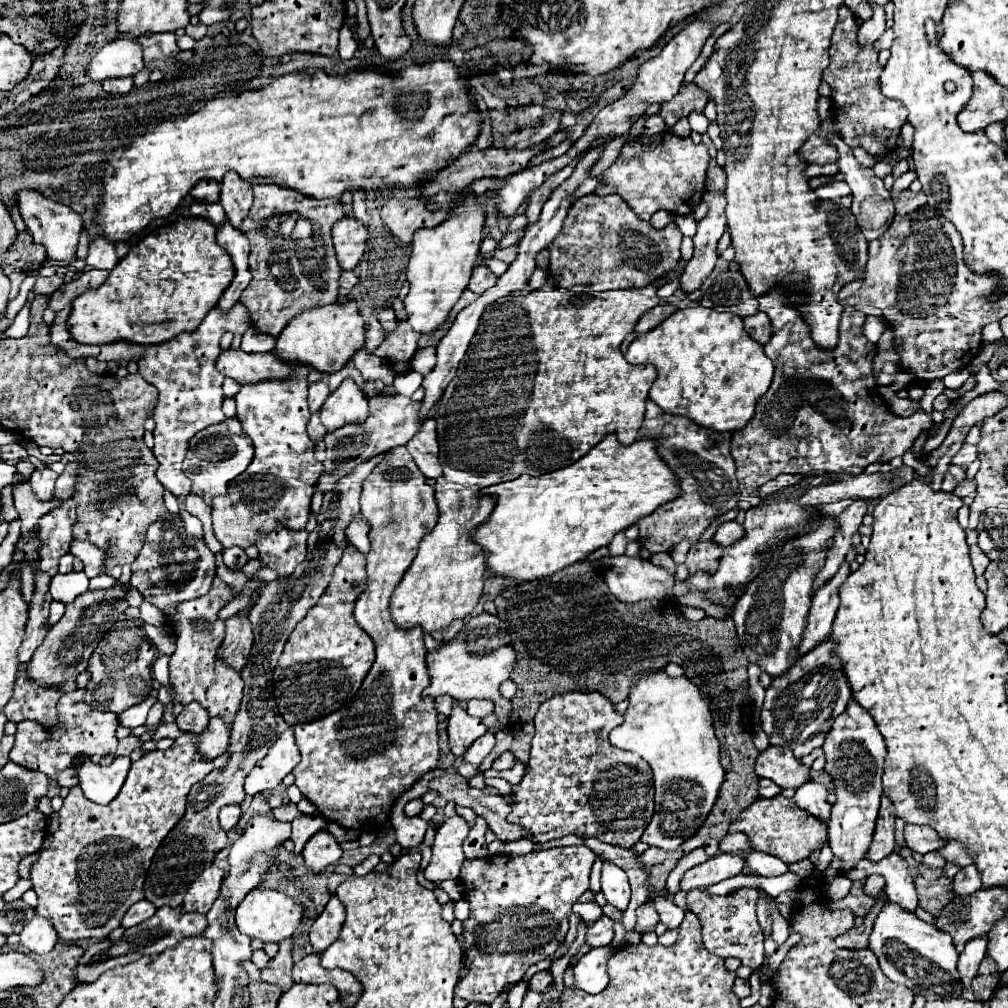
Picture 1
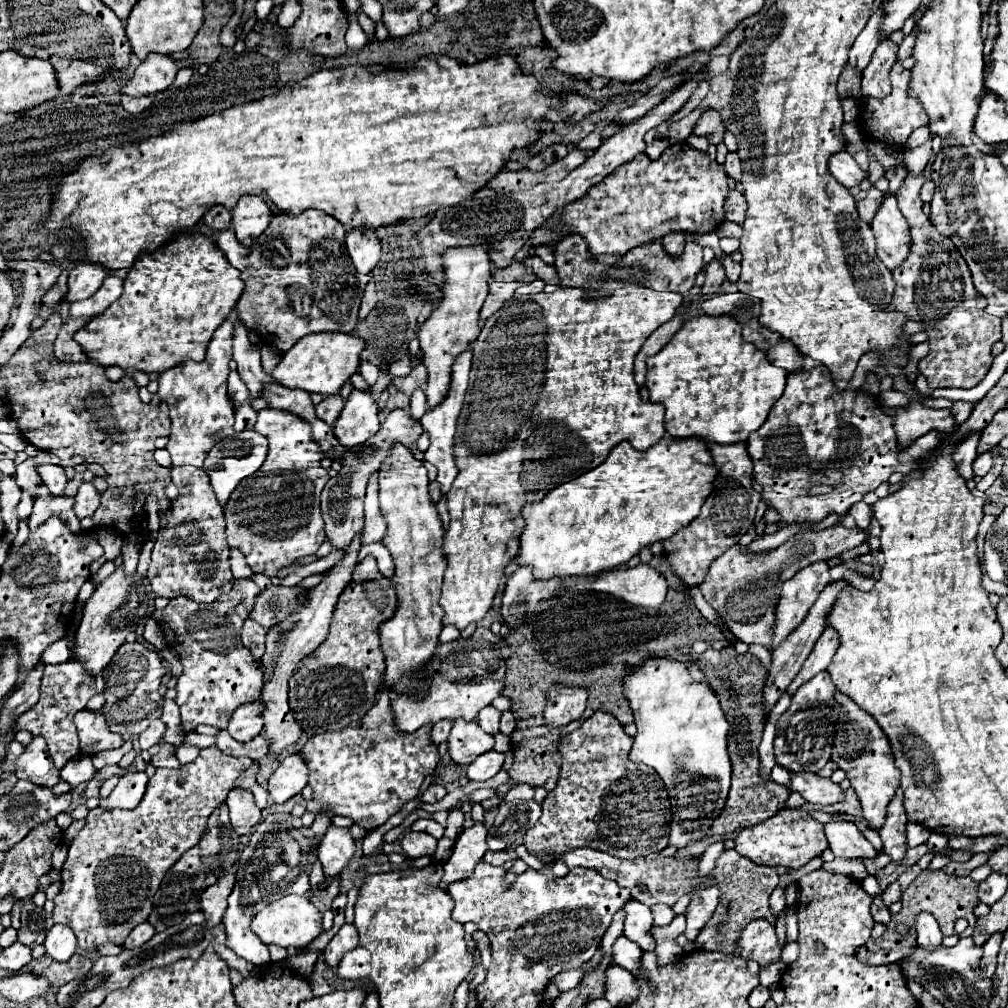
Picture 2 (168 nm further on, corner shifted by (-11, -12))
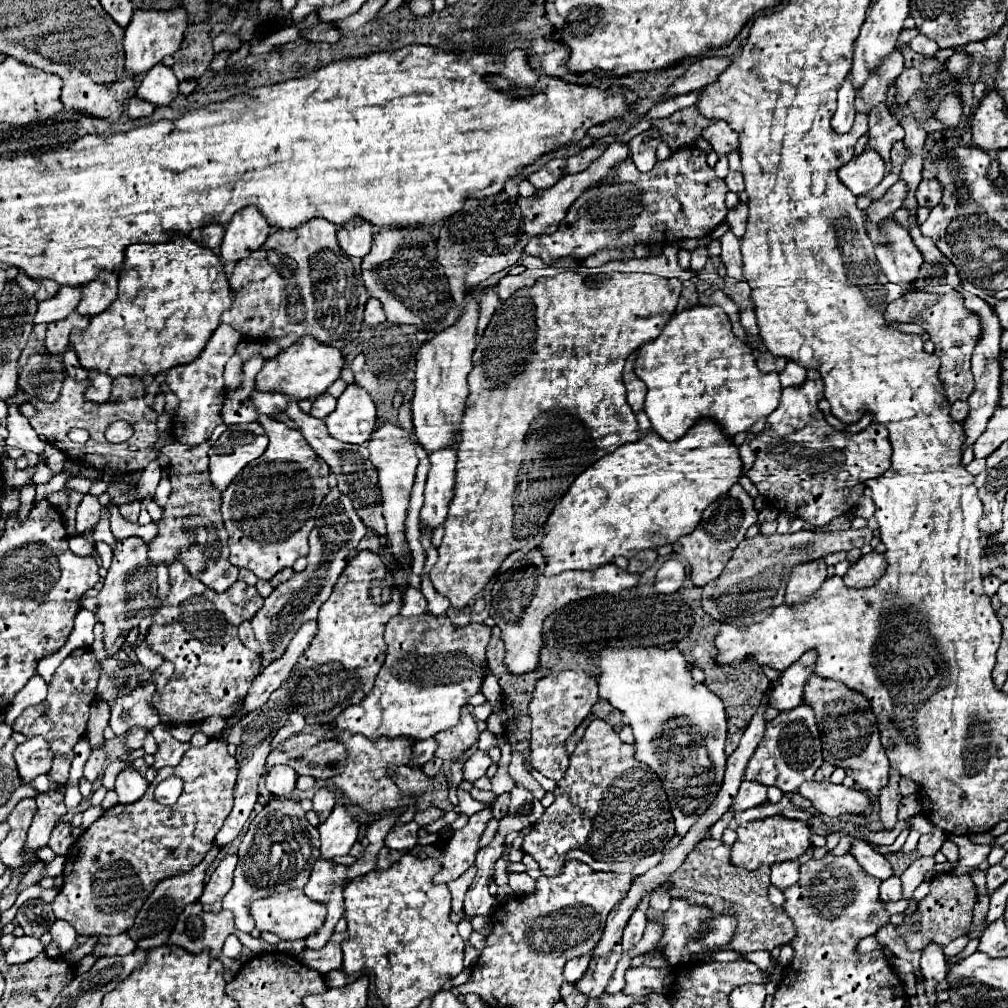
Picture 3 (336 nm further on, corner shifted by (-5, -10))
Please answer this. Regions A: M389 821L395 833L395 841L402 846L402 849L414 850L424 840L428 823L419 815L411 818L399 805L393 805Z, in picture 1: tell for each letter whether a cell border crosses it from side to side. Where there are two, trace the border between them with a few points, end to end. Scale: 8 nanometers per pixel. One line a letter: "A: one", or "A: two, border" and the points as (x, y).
A: one

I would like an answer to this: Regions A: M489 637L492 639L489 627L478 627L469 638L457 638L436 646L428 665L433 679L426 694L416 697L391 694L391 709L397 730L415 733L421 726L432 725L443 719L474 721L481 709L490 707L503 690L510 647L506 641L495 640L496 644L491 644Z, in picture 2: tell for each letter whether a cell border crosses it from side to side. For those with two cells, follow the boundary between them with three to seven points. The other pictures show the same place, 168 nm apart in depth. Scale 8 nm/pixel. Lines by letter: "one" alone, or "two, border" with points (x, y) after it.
A: one

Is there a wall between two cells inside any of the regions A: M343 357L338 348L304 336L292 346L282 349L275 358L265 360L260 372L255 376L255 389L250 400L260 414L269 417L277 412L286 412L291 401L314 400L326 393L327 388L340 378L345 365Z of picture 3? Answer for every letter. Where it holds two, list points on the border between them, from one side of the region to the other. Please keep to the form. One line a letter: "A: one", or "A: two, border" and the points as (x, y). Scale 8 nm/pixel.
A: two, border (255, 389), (284, 393), (292, 400)

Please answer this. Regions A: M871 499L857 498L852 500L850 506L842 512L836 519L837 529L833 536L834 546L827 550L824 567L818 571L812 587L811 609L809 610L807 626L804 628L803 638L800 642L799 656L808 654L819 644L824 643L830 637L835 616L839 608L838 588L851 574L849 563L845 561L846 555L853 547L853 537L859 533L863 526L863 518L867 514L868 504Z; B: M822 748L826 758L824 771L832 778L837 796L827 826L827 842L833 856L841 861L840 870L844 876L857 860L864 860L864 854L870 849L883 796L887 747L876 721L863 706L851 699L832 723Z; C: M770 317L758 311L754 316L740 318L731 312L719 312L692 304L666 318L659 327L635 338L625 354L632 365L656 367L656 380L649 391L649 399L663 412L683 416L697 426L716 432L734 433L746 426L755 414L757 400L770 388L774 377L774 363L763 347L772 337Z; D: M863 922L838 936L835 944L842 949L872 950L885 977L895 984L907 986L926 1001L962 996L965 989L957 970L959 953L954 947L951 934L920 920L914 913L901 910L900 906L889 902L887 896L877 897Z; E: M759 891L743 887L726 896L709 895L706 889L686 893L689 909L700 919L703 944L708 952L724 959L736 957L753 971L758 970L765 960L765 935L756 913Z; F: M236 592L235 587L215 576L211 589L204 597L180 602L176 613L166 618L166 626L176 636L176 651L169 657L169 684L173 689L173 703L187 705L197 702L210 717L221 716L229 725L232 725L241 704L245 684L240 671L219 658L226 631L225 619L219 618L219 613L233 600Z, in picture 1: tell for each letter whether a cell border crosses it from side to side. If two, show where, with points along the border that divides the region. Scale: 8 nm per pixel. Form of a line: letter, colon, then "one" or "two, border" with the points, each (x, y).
A: two, border (845, 561), (830, 579), (812, 596)
B: one
C: two, border (743, 319), (743, 327), (747, 333), (762, 347)
D: two, border (889, 902), (873, 921), (868, 937), (869, 948)
E: one
F: one

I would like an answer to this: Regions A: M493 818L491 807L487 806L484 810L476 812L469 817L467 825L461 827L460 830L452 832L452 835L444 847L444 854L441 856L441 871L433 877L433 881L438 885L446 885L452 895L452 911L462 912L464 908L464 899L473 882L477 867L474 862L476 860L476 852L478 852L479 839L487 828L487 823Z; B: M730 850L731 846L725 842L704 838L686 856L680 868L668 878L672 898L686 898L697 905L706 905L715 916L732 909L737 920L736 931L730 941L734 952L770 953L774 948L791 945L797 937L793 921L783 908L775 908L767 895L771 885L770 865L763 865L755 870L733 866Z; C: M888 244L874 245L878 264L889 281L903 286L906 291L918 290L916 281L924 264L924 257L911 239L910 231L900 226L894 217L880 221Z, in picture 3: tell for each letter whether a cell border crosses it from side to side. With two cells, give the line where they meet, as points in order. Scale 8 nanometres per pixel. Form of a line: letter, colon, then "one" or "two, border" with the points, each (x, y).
A: two, border (474, 865), (459, 875), (445, 884)
B: one
C: one

